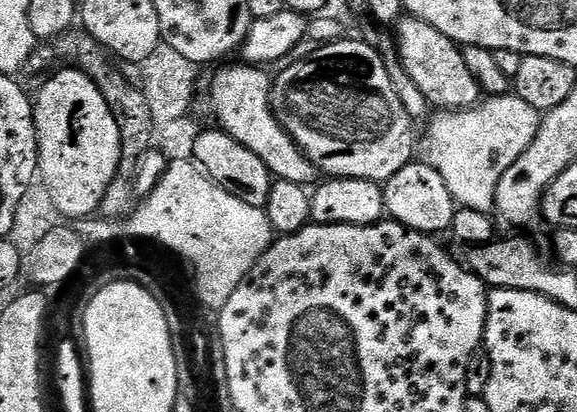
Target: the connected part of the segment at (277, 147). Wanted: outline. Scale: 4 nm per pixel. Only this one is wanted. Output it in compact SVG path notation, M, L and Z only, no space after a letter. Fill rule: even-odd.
M255 64L238 65L217 71L211 82L211 106L219 121L216 123L226 134L233 136L233 140L245 144L245 148L249 148L253 156L261 156L261 164L265 164L265 168L269 168L276 179L289 180L308 188L314 187L317 182L315 165L299 151L289 132L281 128L281 124L275 119L275 113L271 111L272 75Z

